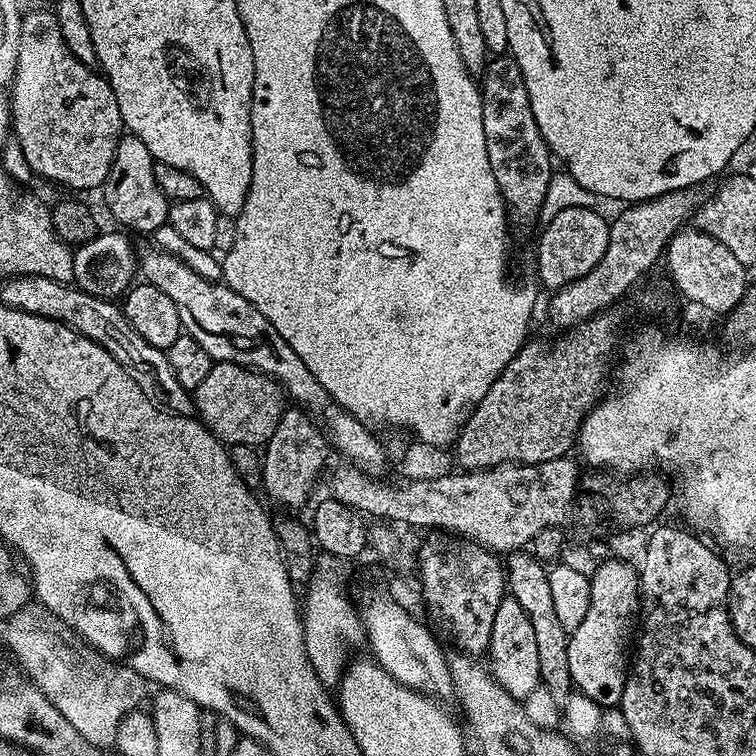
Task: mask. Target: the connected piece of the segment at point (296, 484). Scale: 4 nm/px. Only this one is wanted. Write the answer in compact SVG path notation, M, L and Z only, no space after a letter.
M296 406L285 407L282 418L274 430L268 443L263 445L262 459L264 461L264 482L262 492L265 492L280 510L300 508L308 500L324 463L328 460L330 445L323 428Z

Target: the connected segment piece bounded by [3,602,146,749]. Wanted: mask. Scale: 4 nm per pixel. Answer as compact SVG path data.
M30 602L3 625L4 640L23 675L38 686L46 698L62 713L62 718L94 746L111 749L118 726L126 714L137 711L144 700L146 681L132 668L106 656L79 636L45 604Z

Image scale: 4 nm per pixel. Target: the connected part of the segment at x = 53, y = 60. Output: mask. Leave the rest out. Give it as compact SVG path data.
M55 11L23 13L16 76L10 89L10 128L15 143L20 144L22 154L26 154L26 162L30 162L30 170L39 179L41 176L68 188L99 189L110 174L114 150L118 150L118 142L125 131L118 98L114 98L114 90L99 71L88 68L70 54Z

